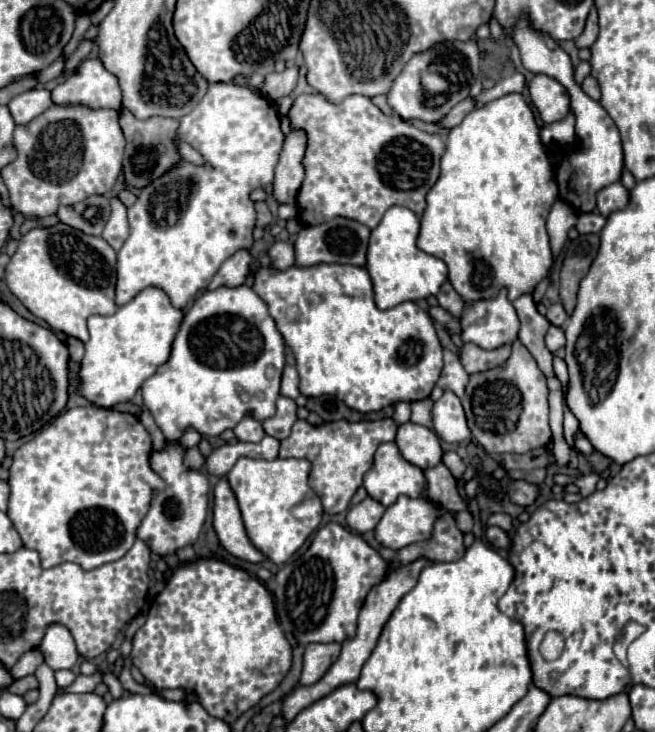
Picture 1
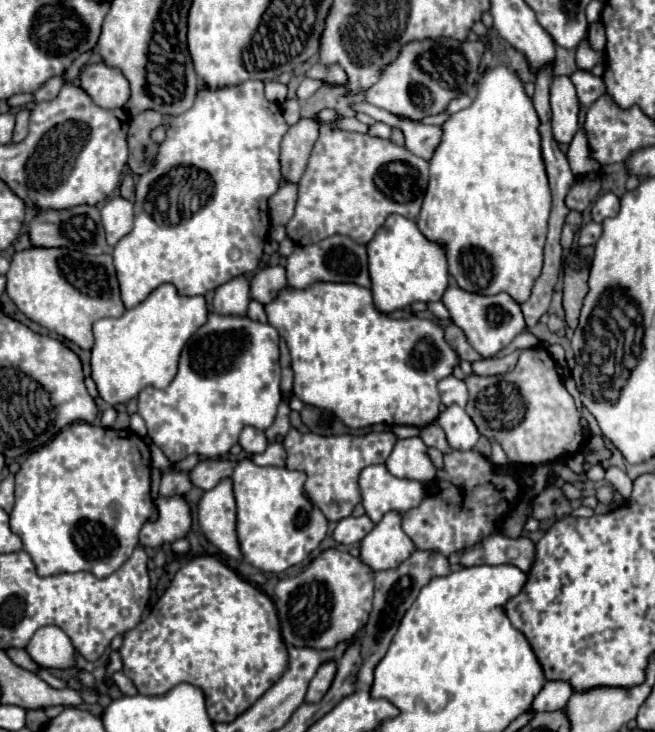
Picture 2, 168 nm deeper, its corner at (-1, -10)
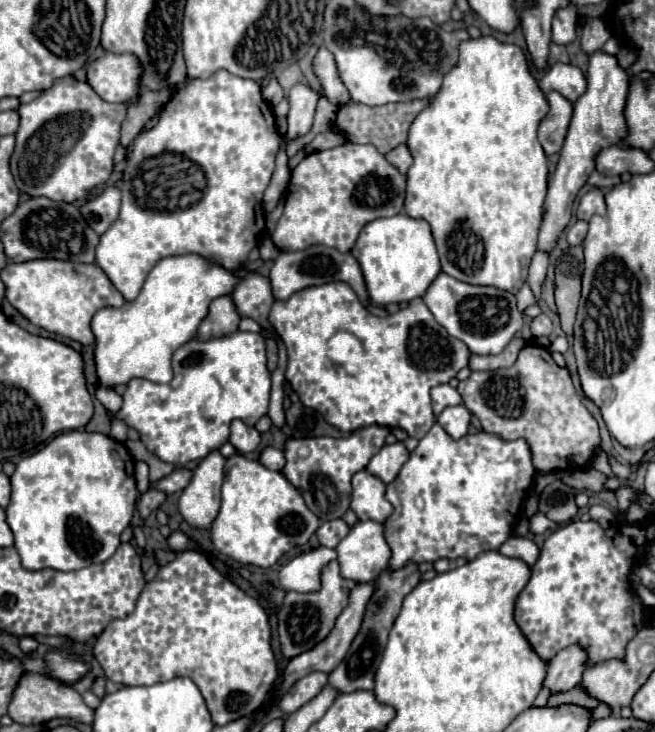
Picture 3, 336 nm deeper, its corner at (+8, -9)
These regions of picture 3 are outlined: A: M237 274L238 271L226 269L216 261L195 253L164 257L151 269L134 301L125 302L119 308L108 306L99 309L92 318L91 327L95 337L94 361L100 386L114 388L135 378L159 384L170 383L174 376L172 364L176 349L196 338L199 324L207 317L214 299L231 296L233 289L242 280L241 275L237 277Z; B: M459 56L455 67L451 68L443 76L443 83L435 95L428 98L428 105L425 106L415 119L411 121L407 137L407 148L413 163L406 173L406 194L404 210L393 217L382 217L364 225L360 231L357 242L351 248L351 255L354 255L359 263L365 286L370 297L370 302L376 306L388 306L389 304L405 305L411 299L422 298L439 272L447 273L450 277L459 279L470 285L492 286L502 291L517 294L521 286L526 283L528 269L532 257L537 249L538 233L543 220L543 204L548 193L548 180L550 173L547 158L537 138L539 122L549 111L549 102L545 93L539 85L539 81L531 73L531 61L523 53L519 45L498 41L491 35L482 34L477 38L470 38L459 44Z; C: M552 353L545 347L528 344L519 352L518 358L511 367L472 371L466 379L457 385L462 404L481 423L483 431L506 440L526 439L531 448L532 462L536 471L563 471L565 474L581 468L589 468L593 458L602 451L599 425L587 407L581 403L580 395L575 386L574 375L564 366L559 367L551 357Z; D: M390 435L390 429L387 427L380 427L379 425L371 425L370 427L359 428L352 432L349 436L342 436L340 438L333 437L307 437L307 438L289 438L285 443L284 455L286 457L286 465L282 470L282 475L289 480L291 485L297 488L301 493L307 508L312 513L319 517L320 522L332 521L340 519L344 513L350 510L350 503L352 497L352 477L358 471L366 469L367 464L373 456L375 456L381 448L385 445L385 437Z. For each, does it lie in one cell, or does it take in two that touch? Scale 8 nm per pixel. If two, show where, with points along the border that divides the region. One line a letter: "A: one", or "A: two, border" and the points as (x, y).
A: one
B: two, border (403, 210), (412, 217), (422, 218), (429, 225), (442, 271)
C: one
D: one

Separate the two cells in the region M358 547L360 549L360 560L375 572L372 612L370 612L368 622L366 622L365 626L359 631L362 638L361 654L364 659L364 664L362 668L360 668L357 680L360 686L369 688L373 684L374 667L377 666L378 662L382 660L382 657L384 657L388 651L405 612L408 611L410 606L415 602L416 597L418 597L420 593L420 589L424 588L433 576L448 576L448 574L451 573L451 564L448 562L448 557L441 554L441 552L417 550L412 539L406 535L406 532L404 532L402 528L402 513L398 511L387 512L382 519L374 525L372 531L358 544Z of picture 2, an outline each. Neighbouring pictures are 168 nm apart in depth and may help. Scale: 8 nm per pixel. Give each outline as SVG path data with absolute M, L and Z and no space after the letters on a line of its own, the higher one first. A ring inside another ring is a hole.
M387 512L358 544L359 558L374 572L396 568L416 551L402 528L402 513Z
M417 550L396 568L375 572L375 589L373 608L368 622L360 629L362 644L361 654L364 664L360 668L357 680L360 686L369 688L373 684L374 667L385 656L404 614L415 602L420 593L433 576L448 576L450 574L448 557L441 552Z

